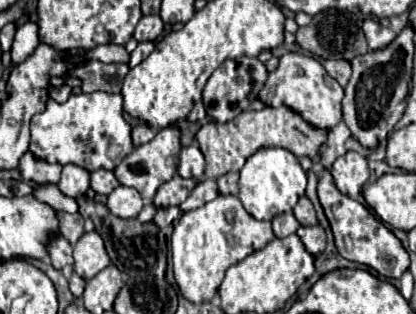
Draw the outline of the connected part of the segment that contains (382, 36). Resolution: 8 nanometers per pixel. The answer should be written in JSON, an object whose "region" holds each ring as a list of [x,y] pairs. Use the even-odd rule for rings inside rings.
{"region":[[[368,19],[368,21],[364,21],[364,35],[366,35],[366,39],[368,39],[368,45],[370,45],[370,49],[382,49],[382,47],[388,47],[392,41],[394,41],[394,37],[396,37],[396,33],[390,29],[390,27],[382,27],[382,25],[378,25],[376,21],[372,21],[372,19]]]}

